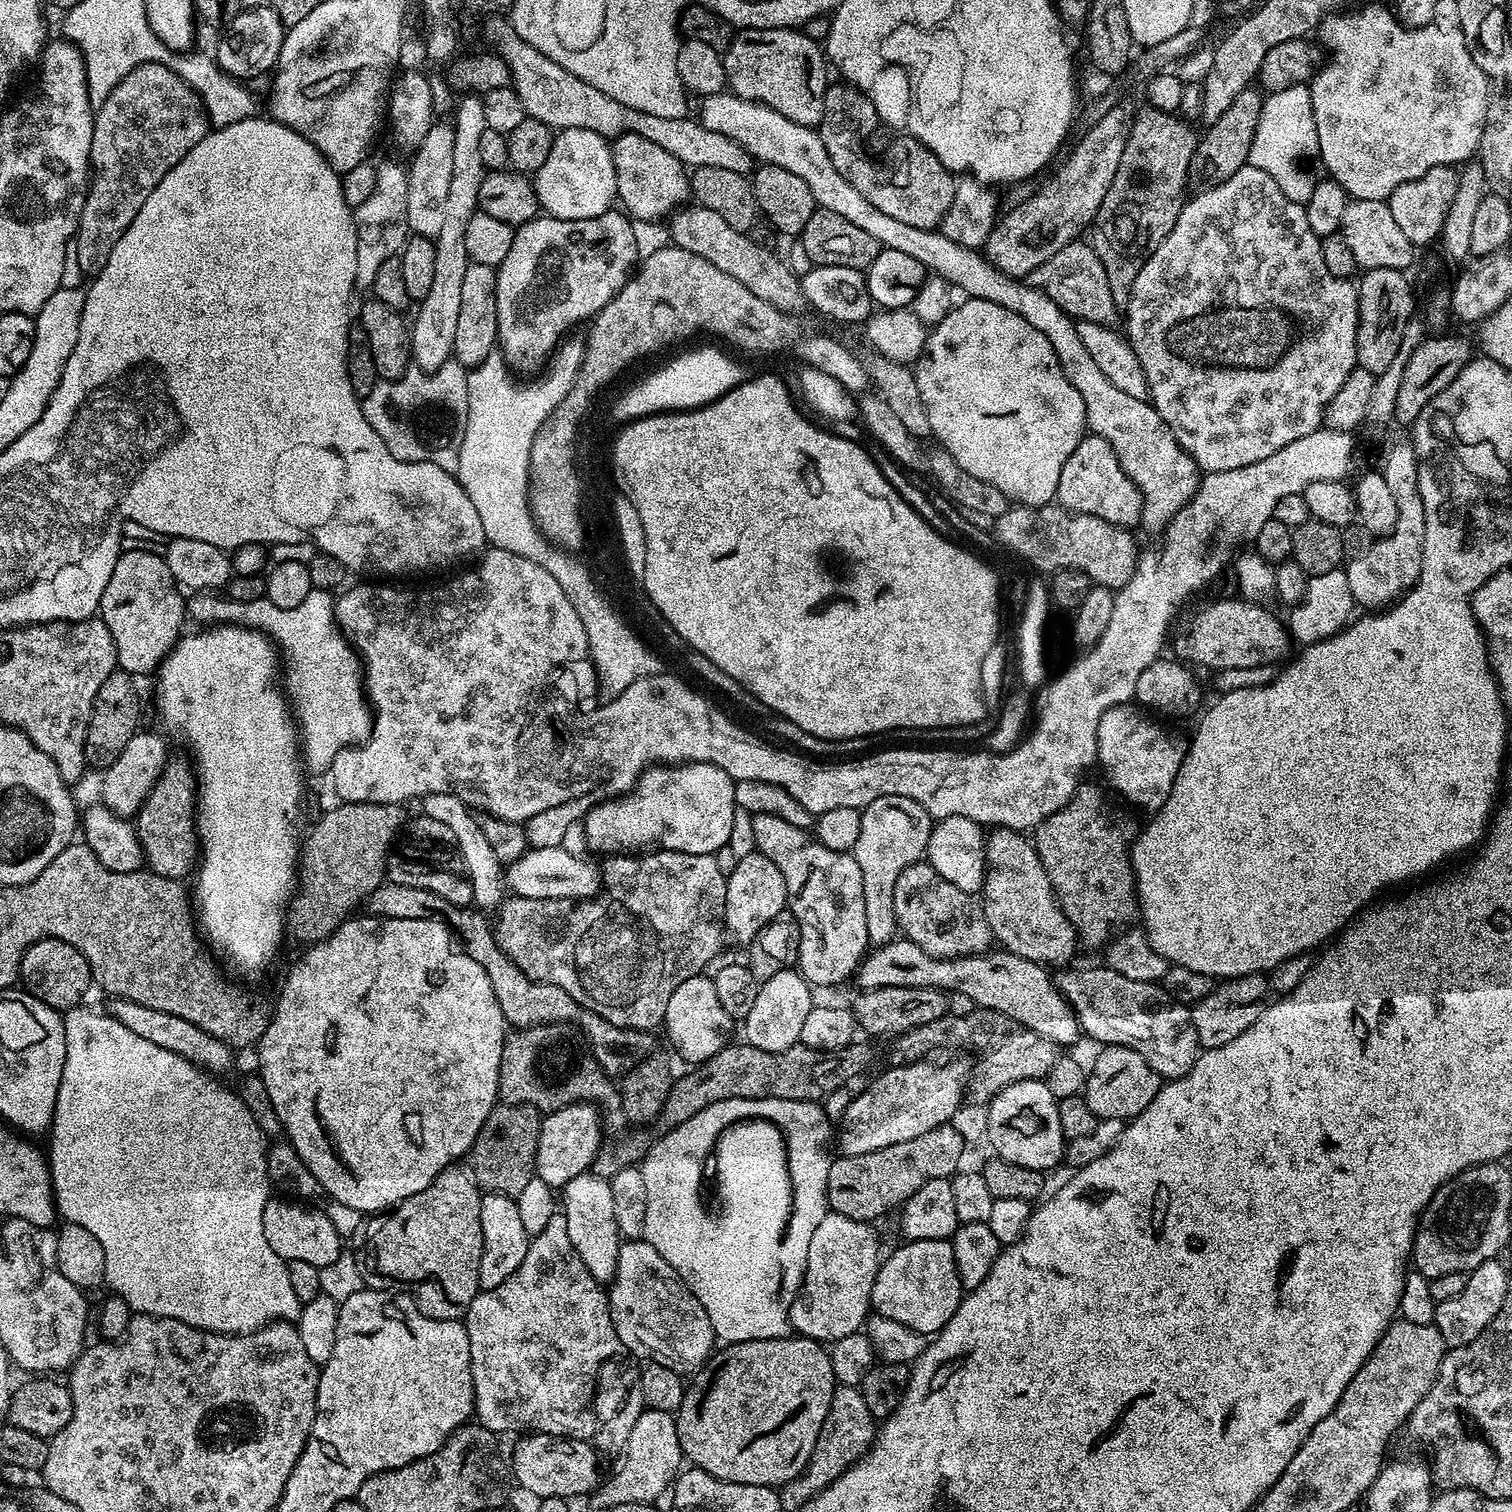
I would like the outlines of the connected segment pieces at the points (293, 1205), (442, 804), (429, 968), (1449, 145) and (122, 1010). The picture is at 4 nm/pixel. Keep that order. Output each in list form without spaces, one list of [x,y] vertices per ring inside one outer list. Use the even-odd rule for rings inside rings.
[[[280,1196],[271,1197],[262,1212],[262,1230],[265,1231],[266,1242],[285,1262],[308,1262],[322,1269],[339,1258],[344,1246],[341,1246],[342,1237],[334,1229],[328,1214],[323,1209],[312,1207]]]
[[[430,794],[423,797],[423,804],[423,815],[438,818],[438,822],[446,822],[446,826],[454,830],[454,835],[458,838],[456,852],[464,855],[463,871],[472,881],[472,898],[475,907],[481,910],[499,909],[506,896],[506,876],[502,871],[500,859],[494,854],[494,850],[490,850],[490,841],[486,839],[486,834],[482,834],[479,819],[473,815],[468,805],[463,804],[454,794]]]
[[[356,914],[338,930],[334,930],[334,934],[330,934],[330,938],[315,941],[305,952],[308,953],[305,954],[304,961],[289,970],[288,977],[285,978],[284,985],[280,988],[280,997],[276,1000],[276,1008],[274,1004],[268,1028],[260,1039],[258,1074],[266,1086],[266,1094],[270,1094],[270,1102],[274,1102],[274,1110],[280,1119],[280,1126],[287,1143],[291,1144],[292,1149],[298,1154],[298,1158],[302,1158],[302,1162],[310,1170],[310,1174],[314,1174],[314,1178],[318,1178],[321,1189],[325,1193],[329,1192],[332,1195],[331,1199],[342,1206],[354,1206],[354,1210],[358,1210],[362,1214],[380,1214],[385,1210],[395,1208],[403,1200],[410,1198],[410,1194],[418,1194],[418,1190],[426,1190],[426,1186],[430,1186],[430,1182],[434,1182],[434,1178],[438,1178],[438,1174],[443,1168],[455,1165],[459,1161],[456,1159],[459,1156],[461,1159],[472,1147],[472,1143],[476,1141],[476,1136],[482,1130],[490,1110],[496,1107],[500,1094],[500,1063],[506,1039],[506,1031],[504,1032],[506,1021],[502,1014],[502,1006],[498,1006],[498,998],[494,998],[494,986],[490,986],[490,978],[486,978],[486,970],[482,970],[482,966],[478,966],[478,962],[474,962],[474,958],[470,958],[470,954],[464,952],[456,937],[452,936],[450,930],[446,930],[446,926],[441,926],[439,922],[422,922],[418,918],[382,918],[381,916]]]
[[[1368,4],[1361,12],[1357,10],[1341,10],[1333,15],[1327,16],[1325,20],[1318,27],[1318,40],[1328,53],[1326,59],[1319,72],[1316,73],[1316,77],[1310,82],[1312,90],[1312,109],[1314,110],[1314,122],[1316,123],[1316,129],[1318,130],[1318,146],[1320,147],[1320,154],[1318,157],[1319,163],[1324,164],[1324,168],[1329,177],[1338,182],[1338,186],[1342,186],[1342,190],[1347,192],[1352,200],[1382,200],[1387,201],[1390,194],[1394,194],[1394,190],[1398,190],[1398,186],[1402,186],[1402,182],[1414,182],[1420,180],[1426,173],[1432,168],[1447,168],[1449,166],[1460,166],[1472,157],[1477,155],[1480,139],[1484,133],[1484,119],[1486,118],[1486,110],[1488,109],[1488,98],[1490,95],[1490,85],[1486,74],[1478,66],[1478,62],[1474,62],[1474,58],[1470,58],[1470,50],[1466,46],[1464,36],[1460,33],[1459,27],[1452,26],[1452,28],[1439,28],[1439,23],[1433,22],[1426,25],[1424,28],[1408,28],[1400,23],[1396,17],[1395,11],[1391,7],[1383,8],[1380,4]]]
[[[129,1000],[111,1001],[110,1015],[126,1030],[134,1030],[138,1038],[146,1038],[146,1042],[154,1042],[154,1046],[162,1046],[162,1050],[170,1050],[170,1054],[178,1054],[191,1064],[197,1064],[209,1074],[221,1074],[232,1064],[233,1049],[218,1038],[206,1034],[206,1030],[198,1030],[194,1022],[186,1022],[186,1018],[178,1018],[174,1014],[166,1014],[162,1010],[154,1010],[151,1006],[138,1006],[138,1002]]]

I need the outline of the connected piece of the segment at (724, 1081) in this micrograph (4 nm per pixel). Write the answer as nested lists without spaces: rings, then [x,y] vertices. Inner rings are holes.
[[[747,1042],[729,1043],[714,1058],[710,1058],[705,1064],[699,1065],[695,1070],[688,1070],[685,1076],[675,1077],[670,1094],[666,1098],[664,1108],[660,1111],[658,1124],[664,1130],[674,1130],[682,1122],[694,1118],[698,1110],[706,1110],[706,1106],[714,1106],[714,1102],[722,1102],[730,1098],[746,1098],[747,1100],[810,1100],[820,1102],[832,1091],[839,1087],[846,1087],[856,1082],[856,1079],[872,1064],[872,1048],[868,1044],[853,1042],[845,1048],[839,1048],[833,1052],[823,1052],[808,1048],[802,1043],[793,1045],[786,1050],[778,1050],[777,1053],[763,1052]]]

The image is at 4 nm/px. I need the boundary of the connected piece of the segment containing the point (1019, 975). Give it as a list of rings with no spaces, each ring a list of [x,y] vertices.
[[[897,938],[881,948],[875,948],[860,961],[854,980],[860,983],[861,989],[885,988],[886,986],[906,986],[907,988],[939,988],[945,993],[961,992],[975,1002],[977,1008],[987,1008],[989,1012],[1006,1014],[1006,1018],[1014,1018],[1022,1026],[1034,1030],[1034,1034],[1042,1034],[1042,1038],[1050,1038],[1057,1046],[1072,1044],[1081,1039],[1080,1020],[1076,1011],[1068,1004],[1068,999],[1056,989],[1055,979],[1048,976],[1049,969],[1042,964],[1035,964],[1013,952],[992,950],[978,956],[956,956],[952,960],[938,960],[926,954],[922,946],[907,938]]]

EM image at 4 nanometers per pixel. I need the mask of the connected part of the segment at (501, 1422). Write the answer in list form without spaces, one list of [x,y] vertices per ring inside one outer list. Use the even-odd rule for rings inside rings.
[[[556,1214],[543,1227],[542,1232],[531,1237],[528,1241],[526,1258],[522,1258],[522,1266],[502,1282],[502,1286],[485,1288],[477,1292],[474,1302],[470,1302],[468,1313],[463,1318],[463,1326],[470,1338],[470,1370],[472,1371],[472,1389],[476,1399],[474,1409],[475,1419],[484,1427],[497,1434],[516,1432],[515,1434],[535,1434],[549,1432],[551,1436],[570,1436],[577,1440],[591,1441],[596,1434],[596,1414],[593,1408],[596,1390],[596,1375],[608,1360],[619,1357],[622,1345],[618,1334],[614,1330],[614,1322],[608,1305],[608,1294],[605,1285],[599,1284],[586,1270],[582,1258],[574,1250],[570,1242],[570,1234],[566,1230],[566,1218],[563,1214]]]

